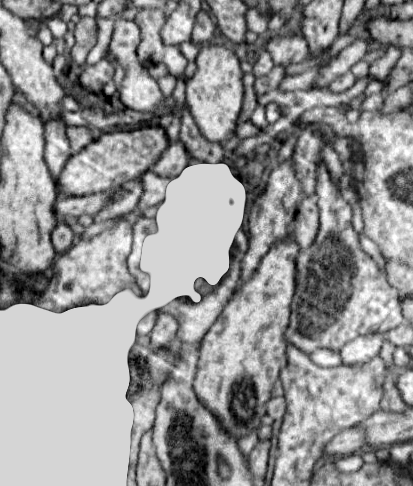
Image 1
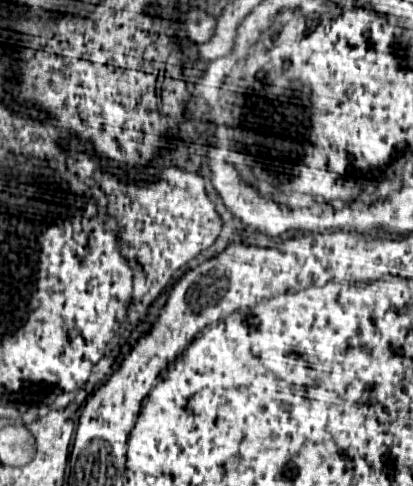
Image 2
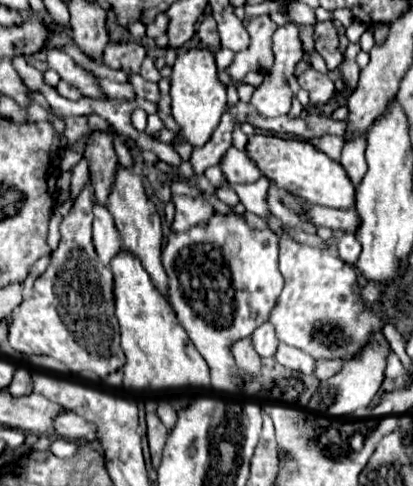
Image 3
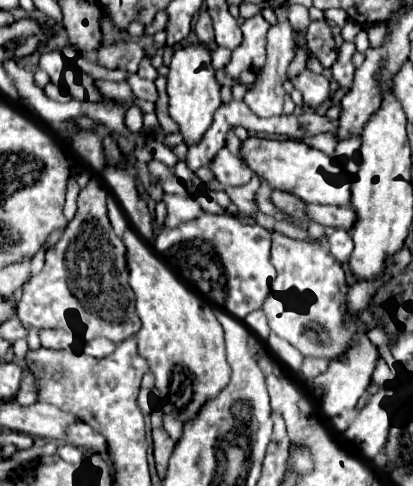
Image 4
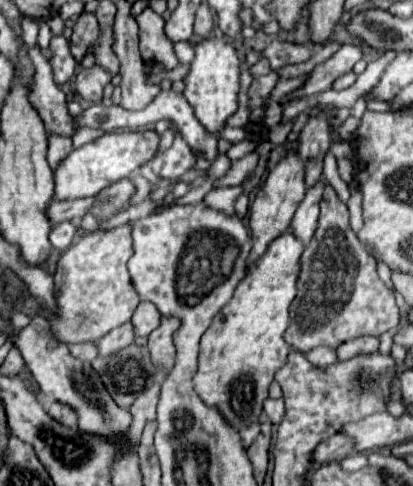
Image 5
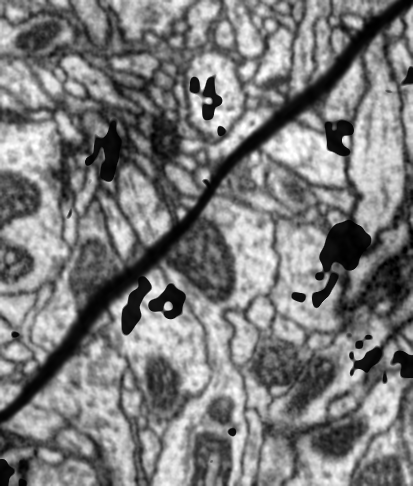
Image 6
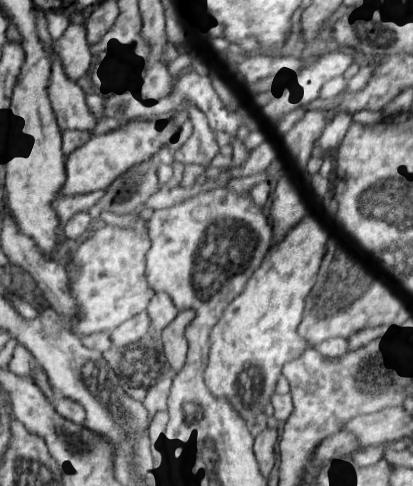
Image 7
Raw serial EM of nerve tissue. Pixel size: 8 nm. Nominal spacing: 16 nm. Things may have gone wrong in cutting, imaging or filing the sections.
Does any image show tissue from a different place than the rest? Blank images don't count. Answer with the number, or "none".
2

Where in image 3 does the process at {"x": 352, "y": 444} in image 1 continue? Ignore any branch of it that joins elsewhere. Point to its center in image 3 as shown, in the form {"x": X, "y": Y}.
{"x": 68, "y": 426}

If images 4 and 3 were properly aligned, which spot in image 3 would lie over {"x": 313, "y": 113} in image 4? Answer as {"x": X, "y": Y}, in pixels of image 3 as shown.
{"x": 319, "y": 114}

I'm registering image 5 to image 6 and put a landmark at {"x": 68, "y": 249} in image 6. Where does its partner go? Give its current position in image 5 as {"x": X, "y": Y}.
{"x": 359, "y": 233}

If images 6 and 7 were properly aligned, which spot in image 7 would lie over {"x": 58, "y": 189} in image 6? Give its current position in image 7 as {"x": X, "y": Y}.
{"x": 338, "y": 194}

